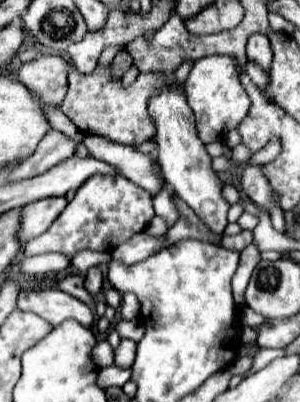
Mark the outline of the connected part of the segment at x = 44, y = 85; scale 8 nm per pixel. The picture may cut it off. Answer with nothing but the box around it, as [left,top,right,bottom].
[17,55,67,107]

